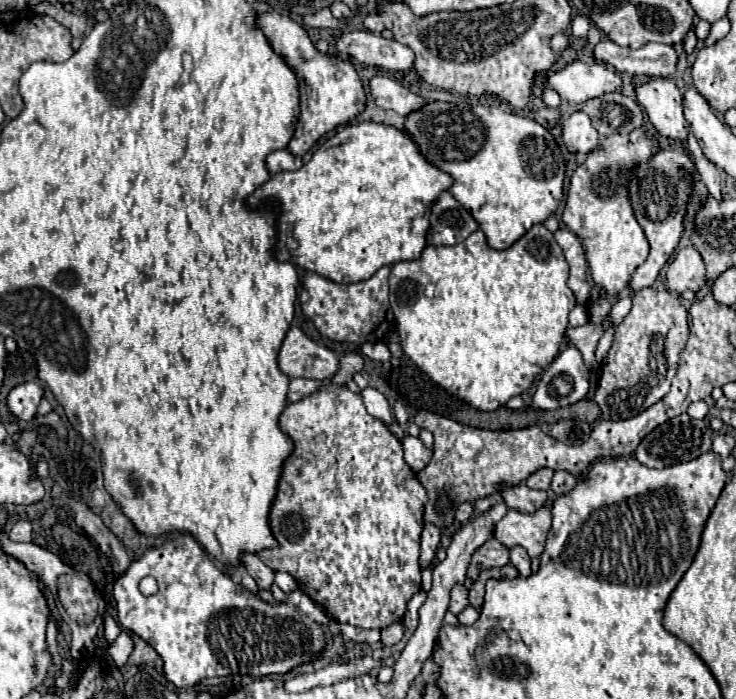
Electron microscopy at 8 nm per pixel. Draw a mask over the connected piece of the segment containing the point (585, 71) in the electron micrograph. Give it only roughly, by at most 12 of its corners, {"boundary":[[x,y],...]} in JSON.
{"boundary":[[574,60],[546,84],[564,102],[618,92],[622,78],[606,64]]}

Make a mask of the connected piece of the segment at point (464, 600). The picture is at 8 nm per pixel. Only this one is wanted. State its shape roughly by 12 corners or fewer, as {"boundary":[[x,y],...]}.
{"boundary":[[456,584],[450,596],[450,612],[460,614],[468,606],[468,590]]}

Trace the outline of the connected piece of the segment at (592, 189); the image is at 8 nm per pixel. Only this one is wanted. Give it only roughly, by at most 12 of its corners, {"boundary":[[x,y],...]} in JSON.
{"boundary":[[642,128],[604,136],[570,180],[562,222],[608,296],[650,250],[626,180]]}

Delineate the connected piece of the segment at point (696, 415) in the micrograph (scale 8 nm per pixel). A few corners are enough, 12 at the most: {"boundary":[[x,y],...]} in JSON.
{"boundary":[[703,400],[693,402],[687,409],[693,419],[704,419],[708,406]]}

